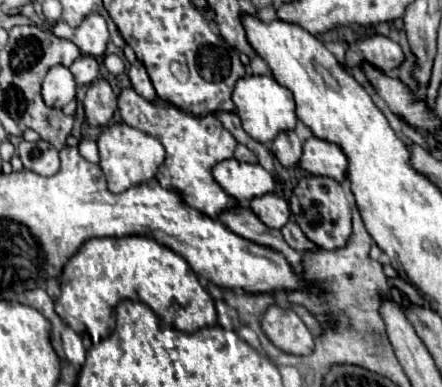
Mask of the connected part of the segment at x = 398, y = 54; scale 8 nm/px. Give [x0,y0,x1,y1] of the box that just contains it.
[347,36,405,76]

